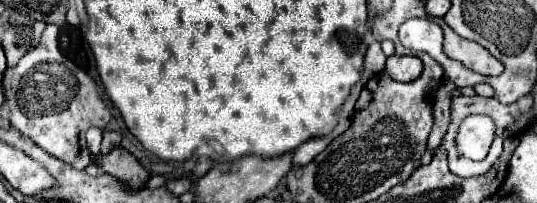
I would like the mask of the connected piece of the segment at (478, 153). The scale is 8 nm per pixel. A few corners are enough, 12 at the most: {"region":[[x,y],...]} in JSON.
{"region":[[470,115],[459,125],[455,145],[463,157],[488,154],[495,125]]}

